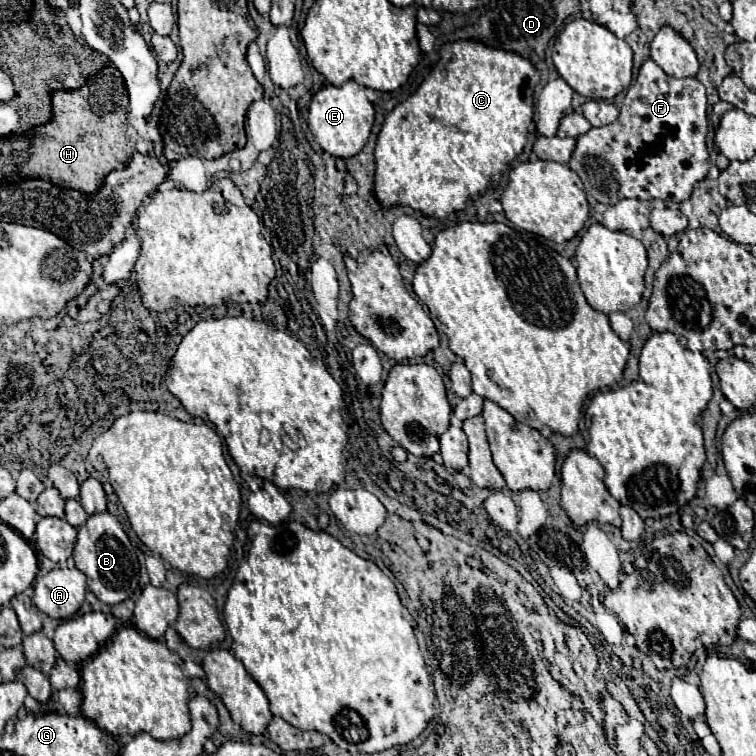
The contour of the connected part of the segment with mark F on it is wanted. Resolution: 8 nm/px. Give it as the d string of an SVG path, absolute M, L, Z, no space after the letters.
M648 59L640 67L636 83L626 91L624 103L620 107L620 117L610 125L592 127L588 133L576 139L578 145L572 153L570 169L578 173L586 193L604 205L616 205L620 197L662 199L674 203L686 201L694 189L694 183L702 181L710 169L706 151L707 107L707 94L698 79L668 77L652 59Z

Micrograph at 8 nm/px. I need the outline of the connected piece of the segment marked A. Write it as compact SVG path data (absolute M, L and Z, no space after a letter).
M73 557L56 565L48 575L36 579L32 601L52 619L70 619L84 601L86 575L76 569Z

